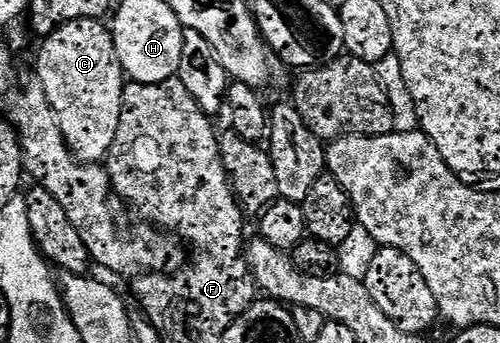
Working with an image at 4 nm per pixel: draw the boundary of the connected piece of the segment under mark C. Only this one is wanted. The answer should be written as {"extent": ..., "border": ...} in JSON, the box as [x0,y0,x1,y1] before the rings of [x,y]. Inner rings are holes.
{"extent":[36,20,124,162],"border":[[[102,20],[68,21],[41,41],[42,49],[38,52],[36,75],[43,82],[48,102],[60,118],[60,130],[63,131],[67,147],[76,146],[73,154],[82,162],[105,161],[112,138],[116,138],[116,126],[120,126],[124,73],[116,54],[114,33],[104,25]]]}

